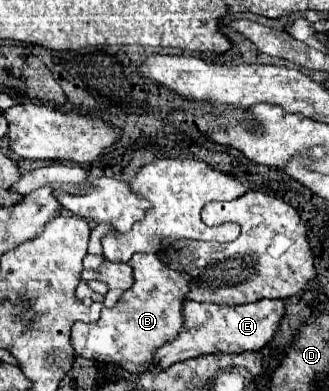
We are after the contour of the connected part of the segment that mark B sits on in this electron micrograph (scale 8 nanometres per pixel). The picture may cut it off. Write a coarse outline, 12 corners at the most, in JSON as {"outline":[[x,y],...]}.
{"outline":[[135,254],[135,288],[77,322],[77,356],[149,372],[179,336],[191,276]]}

